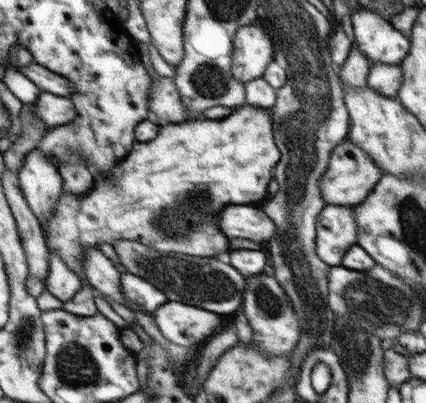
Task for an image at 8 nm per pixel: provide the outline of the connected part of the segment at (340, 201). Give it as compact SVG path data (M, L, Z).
M346 139L334 147L328 161L328 167L320 176L321 196L325 205L357 206L368 197L372 188L384 174L385 172L368 158L366 152L360 150L360 147L354 145L354 142Z

